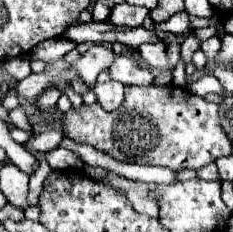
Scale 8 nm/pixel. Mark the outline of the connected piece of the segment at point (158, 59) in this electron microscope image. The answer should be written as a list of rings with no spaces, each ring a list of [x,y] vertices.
[[[142,44],[140,46],[140,54],[142,58],[152,66],[152,68],[158,68],[158,70],[166,70],[170,64],[168,64],[168,56],[166,56],[166,44]]]

